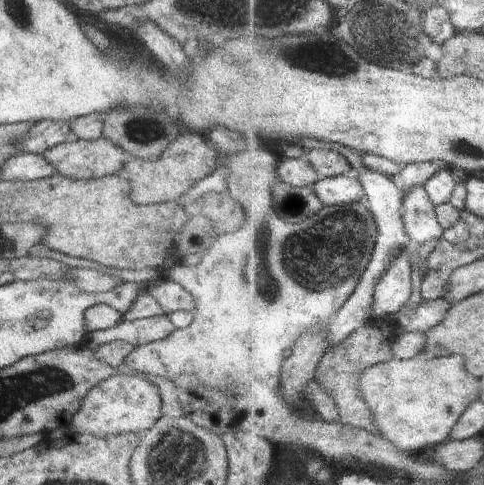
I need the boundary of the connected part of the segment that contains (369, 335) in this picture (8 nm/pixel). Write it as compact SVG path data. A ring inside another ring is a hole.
M389 317L385 319L371 320L363 328L353 332L344 343L331 347L323 360L319 363L315 378L332 394L332 397L339 403L341 409L341 420L339 424L351 425L363 430L367 430L383 435L377 426L372 406L362 395L360 378L368 367L387 363L396 358L394 344L402 333L389 322Z

